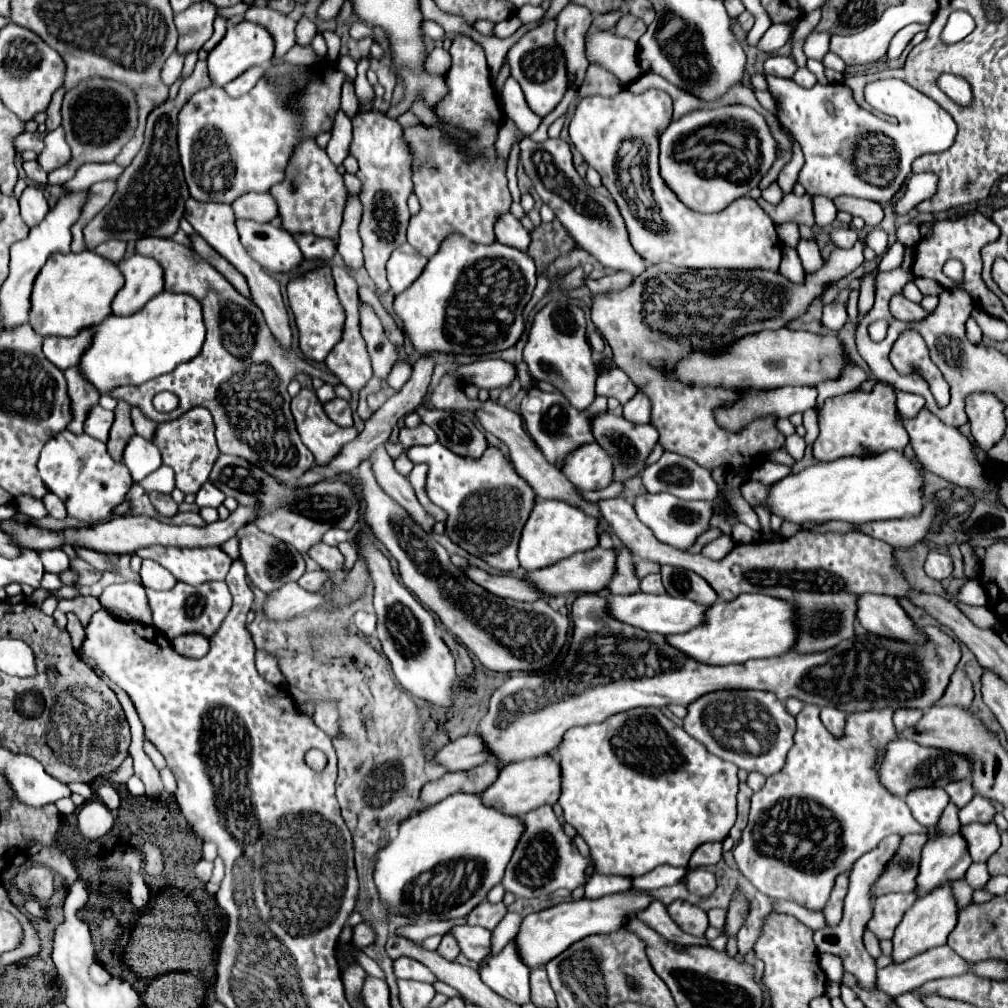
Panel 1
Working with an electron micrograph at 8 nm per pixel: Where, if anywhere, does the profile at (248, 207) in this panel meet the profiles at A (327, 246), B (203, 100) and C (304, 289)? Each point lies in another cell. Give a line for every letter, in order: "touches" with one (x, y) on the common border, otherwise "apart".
A: apart
B: touches (248, 192)
C: apart

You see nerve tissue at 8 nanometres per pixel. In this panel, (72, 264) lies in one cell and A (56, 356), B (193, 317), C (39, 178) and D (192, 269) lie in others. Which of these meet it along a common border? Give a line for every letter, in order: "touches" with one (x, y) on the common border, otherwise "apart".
A: touches (68, 336)
B: touches (103, 319)
C: apart
D: apart

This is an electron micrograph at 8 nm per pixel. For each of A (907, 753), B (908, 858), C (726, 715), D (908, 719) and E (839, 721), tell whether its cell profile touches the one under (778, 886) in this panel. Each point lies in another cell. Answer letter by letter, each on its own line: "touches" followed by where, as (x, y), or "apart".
A: touches (887, 789)
B: touches (914, 833)
C: touches (788, 750)
D: touches (893, 722)
E: touches (828, 730)

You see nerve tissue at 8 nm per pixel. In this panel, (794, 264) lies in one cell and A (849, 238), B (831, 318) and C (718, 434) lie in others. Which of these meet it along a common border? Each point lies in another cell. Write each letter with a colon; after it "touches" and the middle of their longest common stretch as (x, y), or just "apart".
A: apart
B: apart
C: touches (790, 280)

